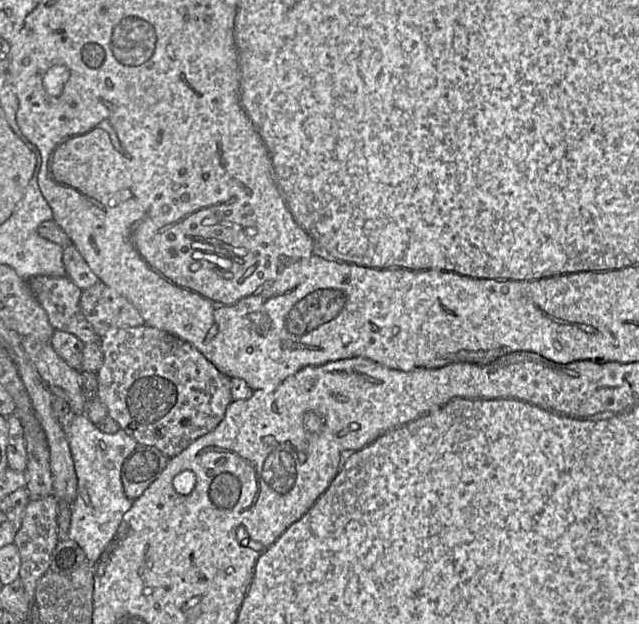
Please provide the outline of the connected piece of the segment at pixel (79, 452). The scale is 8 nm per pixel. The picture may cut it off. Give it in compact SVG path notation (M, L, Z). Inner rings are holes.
M84 413L75 415L65 431L78 480L76 498L70 505L68 539L75 541L84 550L86 560L95 564L133 504L124 493L121 468L139 443L122 429L115 433L99 430Z

